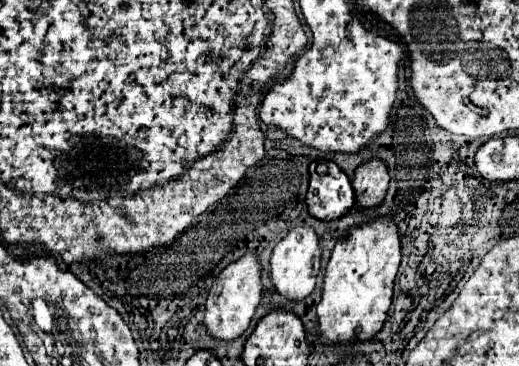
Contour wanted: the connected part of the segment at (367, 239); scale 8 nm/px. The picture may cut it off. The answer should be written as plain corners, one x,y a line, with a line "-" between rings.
392,214
352,226
340,236
326,268
322,300
318,304
318,334
322,342
370,340
386,320
398,266
400,232

